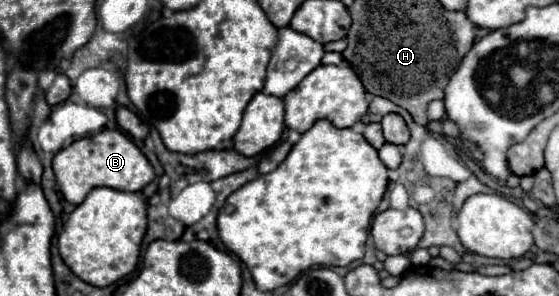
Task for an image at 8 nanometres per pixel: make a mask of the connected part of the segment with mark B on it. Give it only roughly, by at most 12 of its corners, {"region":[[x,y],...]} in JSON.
{"region":[[125,132],[75,140],[53,156],[59,190],[141,192],[153,166]]}

